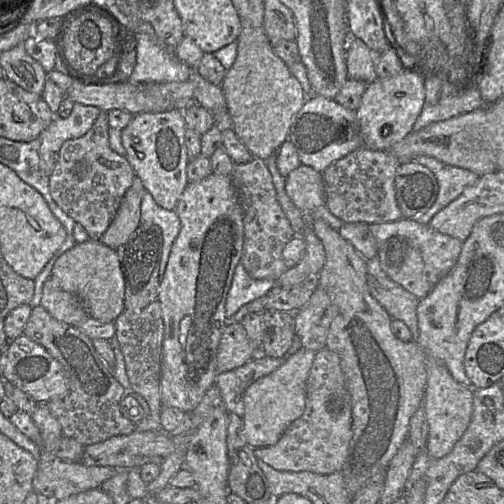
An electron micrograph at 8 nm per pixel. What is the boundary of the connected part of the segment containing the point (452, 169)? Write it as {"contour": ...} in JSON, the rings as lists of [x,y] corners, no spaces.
{"contour":[[[419,155],[414,161],[429,168],[439,186],[434,204],[426,212],[410,219],[425,225],[429,225],[440,210],[459,197],[466,187],[474,185],[480,177],[471,170],[445,164],[430,156]]]}

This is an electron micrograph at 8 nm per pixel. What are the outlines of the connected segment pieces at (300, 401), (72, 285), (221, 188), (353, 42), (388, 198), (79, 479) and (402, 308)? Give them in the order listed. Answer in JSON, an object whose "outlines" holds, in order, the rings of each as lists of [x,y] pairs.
{"outlines":[[[[300,348],[277,370],[254,382],[244,393],[243,434],[248,446],[256,449],[275,445],[288,426],[300,418],[306,406],[306,382],[316,352]]],[[[89,238],[83,243],[76,243],[56,260],[51,276],[58,280],[60,287],[64,291],[70,292],[80,299],[90,318],[103,323],[114,322],[125,311],[125,282],[117,252],[99,240]]],[[[211,173],[206,178],[189,182],[175,211],[180,219],[178,233],[160,279],[157,300],[161,304],[164,336],[162,343],[160,398],[163,406],[190,413],[201,402],[206,391],[215,384],[217,349],[226,326],[225,304],[235,268],[241,262],[244,246],[243,211],[230,176]]],[[[351,31],[346,34],[345,49],[348,79],[374,82],[377,79],[376,59],[381,53],[371,50]]],[[[361,147],[336,160],[323,172],[325,206],[343,223],[394,222],[403,218],[396,201],[395,176],[400,161],[389,151]]],[[[42,453],[32,481],[33,491],[52,501],[100,488],[118,469],[109,466],[86,466],[70,462],[54,454]]],[[[375,256],[366,260],[367,283],[372,296],[387,311],[392,319],[403,321],[412,333],[412,341],[417,341],[419,337],[417,306],[420,302],[416,296],[394,282],[381,268],[379,259]]]]}

